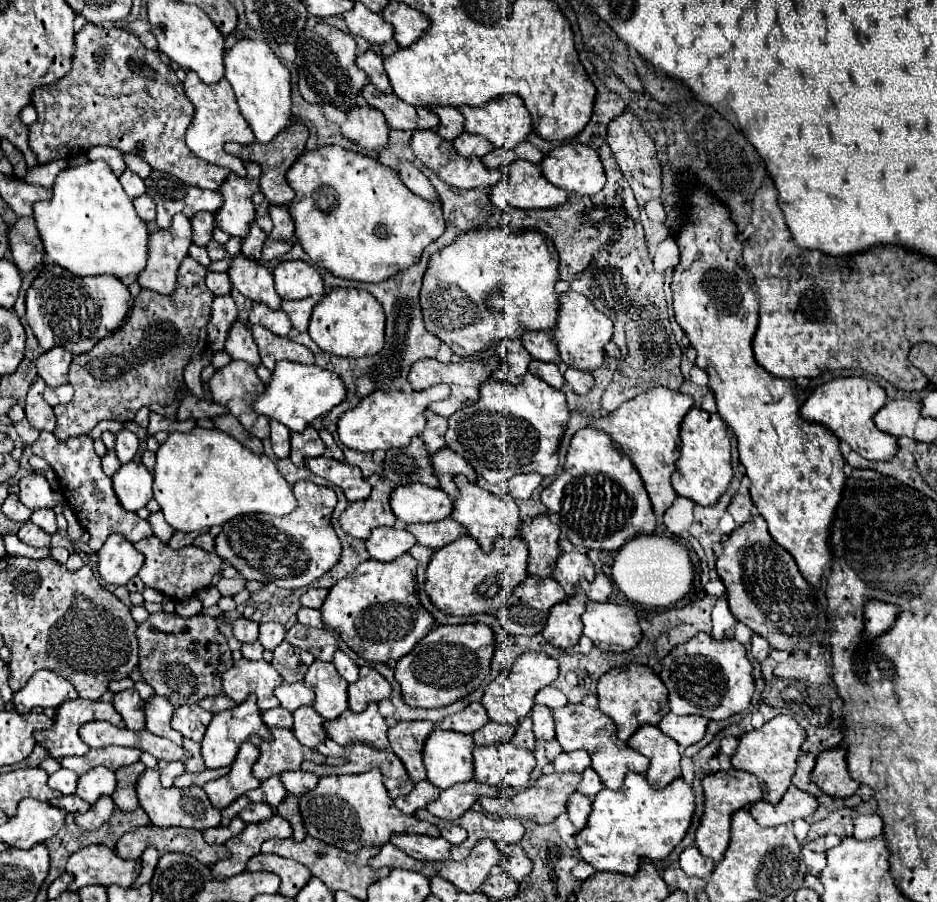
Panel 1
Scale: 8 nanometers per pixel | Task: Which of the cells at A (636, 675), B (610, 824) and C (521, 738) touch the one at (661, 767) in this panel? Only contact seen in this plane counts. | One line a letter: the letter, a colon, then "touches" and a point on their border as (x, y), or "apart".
A: touches (639, 729)
B: touches (659, 788)
C: apart

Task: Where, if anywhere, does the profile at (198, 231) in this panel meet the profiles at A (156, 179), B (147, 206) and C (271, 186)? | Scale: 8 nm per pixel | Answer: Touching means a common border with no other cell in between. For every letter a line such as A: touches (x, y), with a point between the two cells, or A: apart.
A: touches (202, 211)
B: apart
C: apart

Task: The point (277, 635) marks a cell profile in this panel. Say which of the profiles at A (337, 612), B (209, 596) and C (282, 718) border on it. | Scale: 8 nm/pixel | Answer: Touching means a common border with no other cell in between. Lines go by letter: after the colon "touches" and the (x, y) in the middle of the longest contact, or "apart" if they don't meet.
A: apart
B: apart
C: apart

